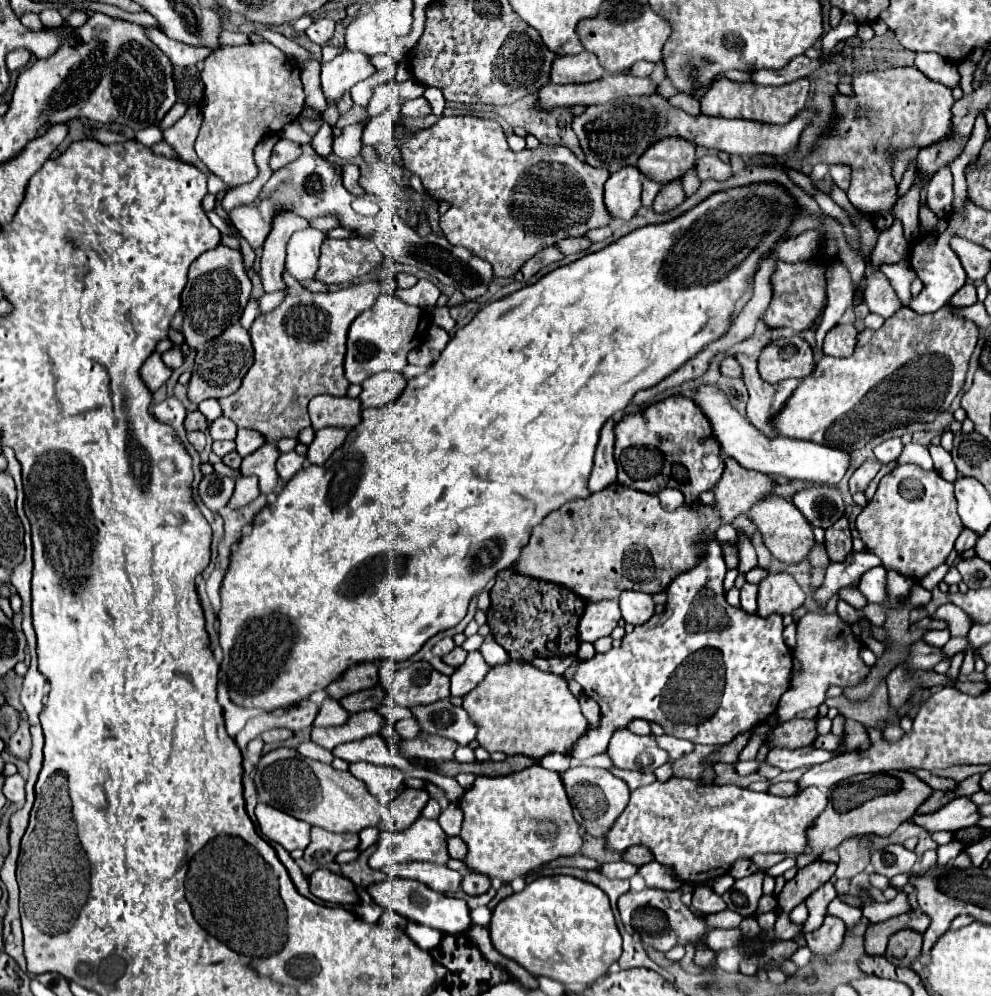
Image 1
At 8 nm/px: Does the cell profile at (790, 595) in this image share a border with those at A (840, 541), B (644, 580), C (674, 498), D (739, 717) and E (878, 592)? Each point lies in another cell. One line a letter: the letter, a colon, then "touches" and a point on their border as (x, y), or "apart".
A: apart
B: apart
C: apart
D: touches (769, 615)
E: apart

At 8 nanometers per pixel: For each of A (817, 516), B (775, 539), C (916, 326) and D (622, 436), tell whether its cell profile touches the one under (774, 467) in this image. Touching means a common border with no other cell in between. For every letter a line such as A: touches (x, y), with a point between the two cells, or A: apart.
A: touches (825, 484)
B: apart
C: touches (814, 442)
D: touches (710, 425)

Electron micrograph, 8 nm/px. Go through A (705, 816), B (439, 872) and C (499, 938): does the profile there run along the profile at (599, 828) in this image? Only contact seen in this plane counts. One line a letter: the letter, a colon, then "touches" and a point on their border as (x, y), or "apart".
A: touches (619, 816)
B: apart
C: apart

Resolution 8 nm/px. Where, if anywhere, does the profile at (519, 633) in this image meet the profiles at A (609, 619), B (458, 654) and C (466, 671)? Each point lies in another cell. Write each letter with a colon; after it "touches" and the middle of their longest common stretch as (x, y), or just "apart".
A: touches (579, 622)
B: apart
C: apart

